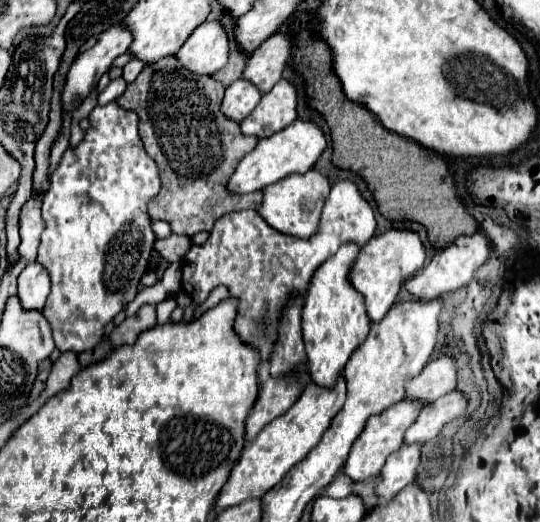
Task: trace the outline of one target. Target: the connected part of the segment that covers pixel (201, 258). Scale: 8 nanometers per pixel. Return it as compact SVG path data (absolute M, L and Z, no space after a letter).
M338 181L332 185L318 231L308 239L286 237L274 231L254 209L232 211L216 221L206 243L192 245L184 255L182 291L186 291L194 303L202 303L214 287L226 285L230 297L238 299L234 333L242 343L260 353L260 361L268 361L278 341L280 315L290 295L304 297L314 271L334 255L342 243L356 243L362 247L372 239L374 229L374 211L352 181Z

